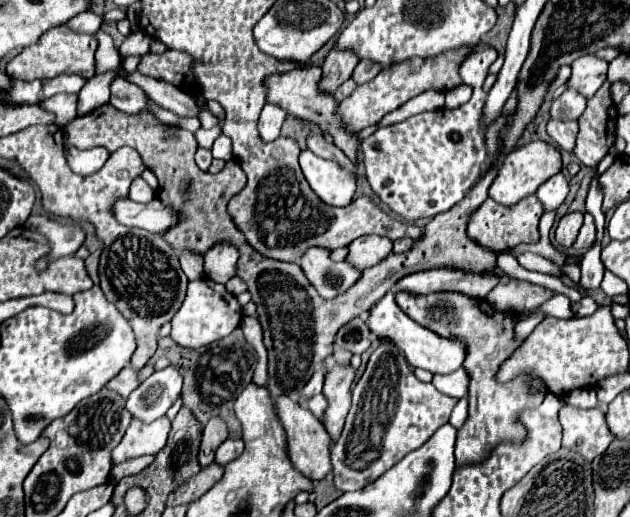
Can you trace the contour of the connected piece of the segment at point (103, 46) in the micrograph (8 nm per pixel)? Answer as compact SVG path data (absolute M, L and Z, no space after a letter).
M99 29L96 38L99 41L99 49L95 53L96 74L116 70L121 77L125 77L127 72L121 66L120 55L114 46L112 37Z

